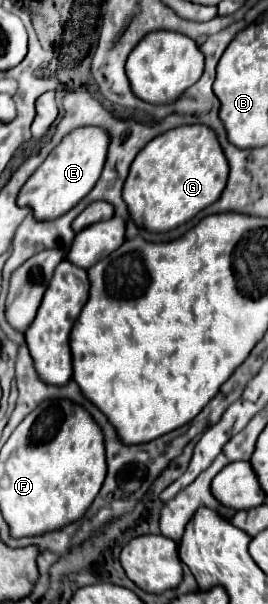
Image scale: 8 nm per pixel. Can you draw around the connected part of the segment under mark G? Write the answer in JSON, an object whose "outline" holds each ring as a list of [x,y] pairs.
{"outline":[[[182,125],[152,139],[134,159],[124,201],[138,227],[170,231],[212,205],[228,181],[228,161],[216,133],[206,125]]]}

